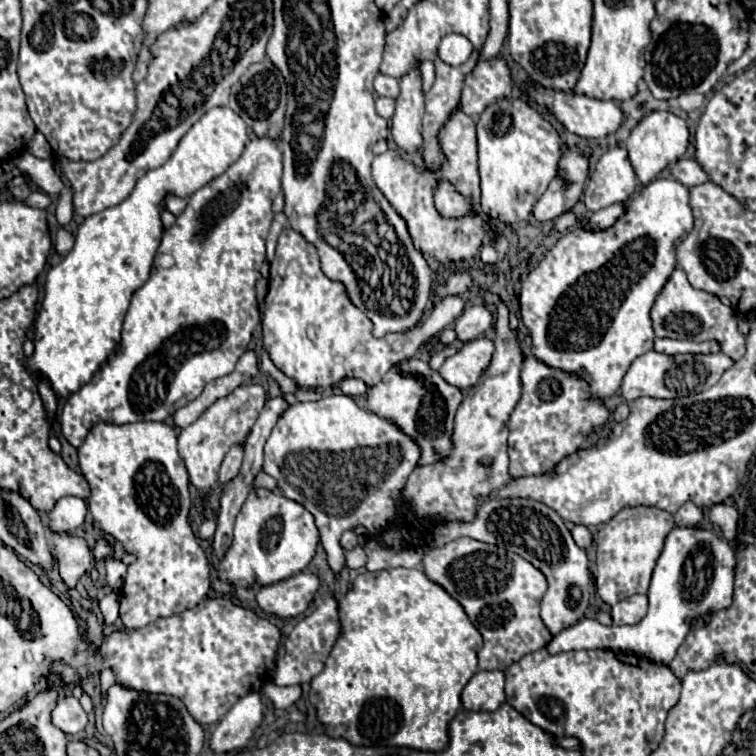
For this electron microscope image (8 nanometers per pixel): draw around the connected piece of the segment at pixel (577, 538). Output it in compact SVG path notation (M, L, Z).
M574 526L570 532L572 532L574 542L576 542L580 548L588 548L588 546L590 546L592 534L590 534L590 530L588 530L586 526Z

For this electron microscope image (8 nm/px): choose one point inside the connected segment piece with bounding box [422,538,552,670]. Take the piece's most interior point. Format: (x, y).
(501, 592)

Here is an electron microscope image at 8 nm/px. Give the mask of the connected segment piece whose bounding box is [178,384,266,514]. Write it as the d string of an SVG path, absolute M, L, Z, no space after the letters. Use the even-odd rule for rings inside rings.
M260 384L240 386L228 396L216 400L194 424L182 428L178 434L178 452L186 462L190 482L206 498L214 514L216 508L220 508L220 488L224 488L224 482L220 482L220 464L232 446L246 442L246 436L250 434L252 424L256 422L264 402L266 402L266 390Z

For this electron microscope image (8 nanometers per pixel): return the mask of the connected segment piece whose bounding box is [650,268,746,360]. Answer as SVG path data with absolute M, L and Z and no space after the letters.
M682 268L674 270L670 280L658 294L650 316L652 316L654 332L660 338L676 338L676 340L692 340L692 342L716 340L720 344L720 350L728 354L732 360L740 360L746 352L746 338L738 332L734 310L730 306L724 306L714 294L692 288Z

